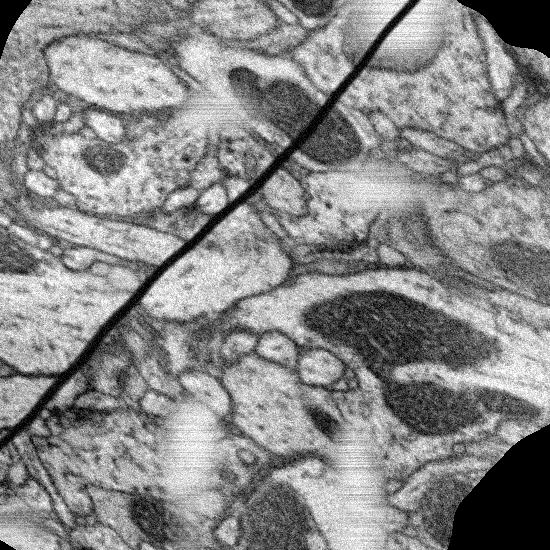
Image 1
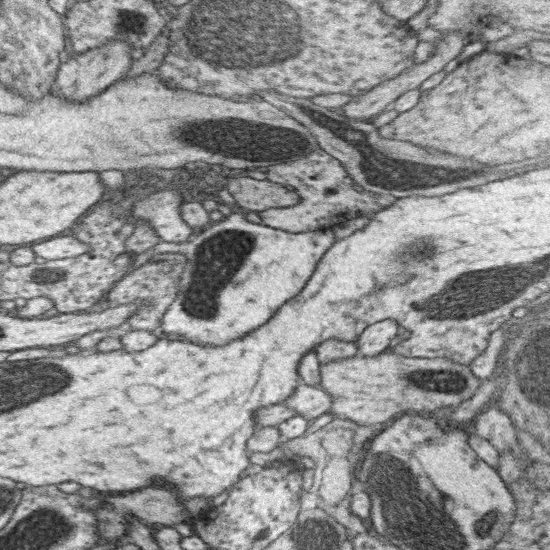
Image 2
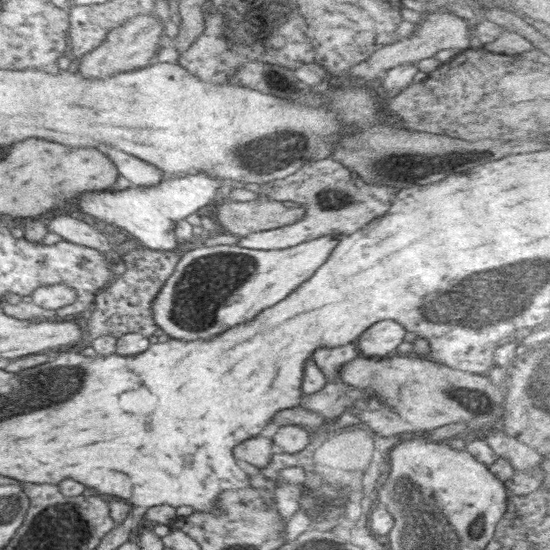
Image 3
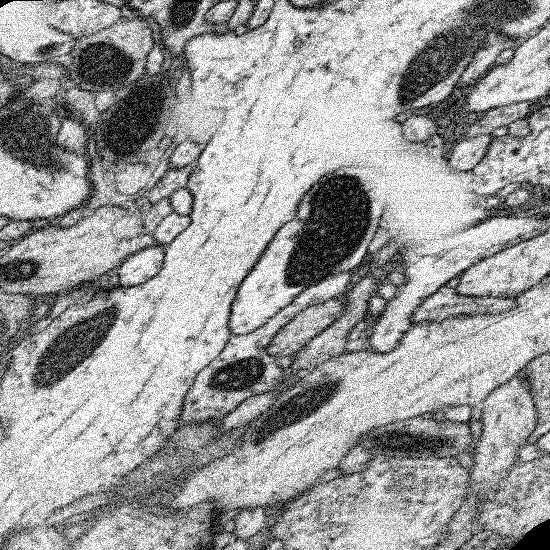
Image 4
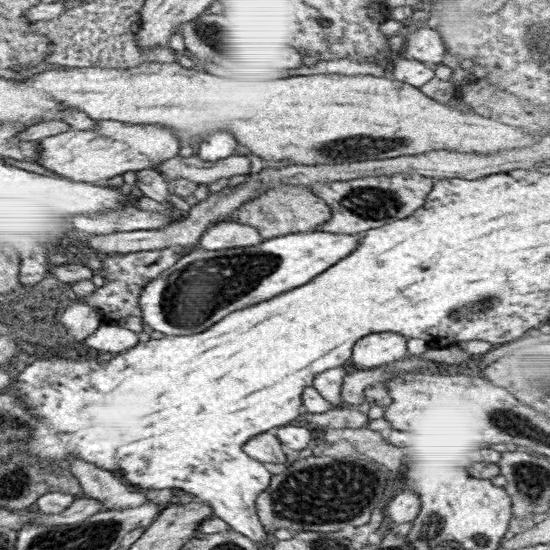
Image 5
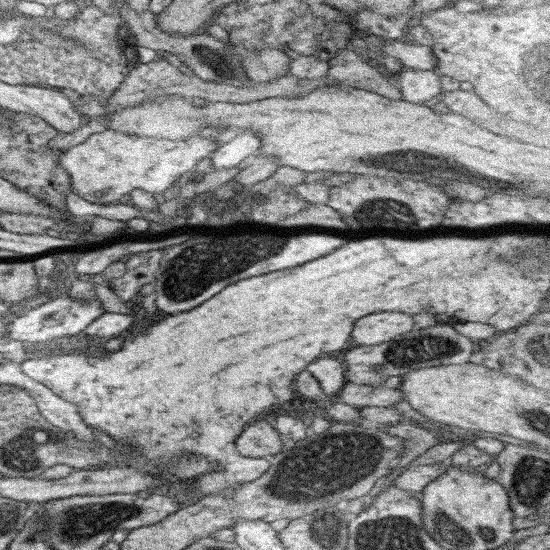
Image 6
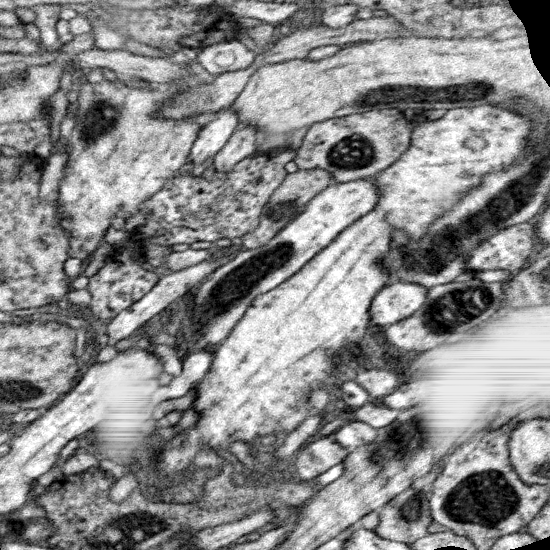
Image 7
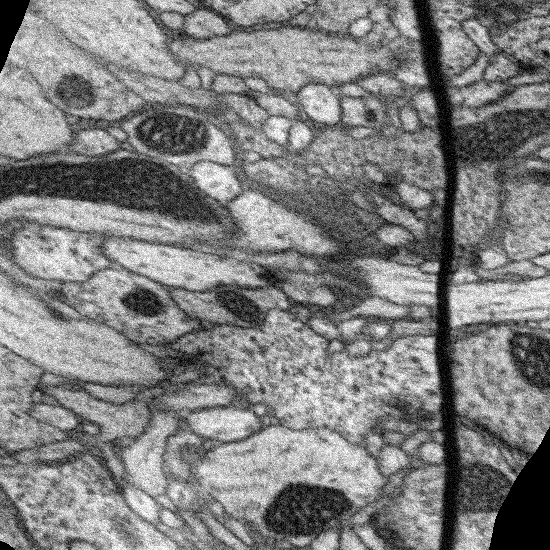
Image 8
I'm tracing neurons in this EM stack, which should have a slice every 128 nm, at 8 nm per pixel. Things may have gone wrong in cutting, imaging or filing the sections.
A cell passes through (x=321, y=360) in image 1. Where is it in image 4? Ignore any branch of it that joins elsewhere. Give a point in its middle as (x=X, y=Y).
(x=146, y=263)

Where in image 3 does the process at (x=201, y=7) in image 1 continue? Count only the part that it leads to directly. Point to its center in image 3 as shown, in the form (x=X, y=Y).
(x=132, y=45)

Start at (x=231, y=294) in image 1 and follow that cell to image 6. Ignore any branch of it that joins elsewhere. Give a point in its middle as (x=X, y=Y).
(x=189, y=273)

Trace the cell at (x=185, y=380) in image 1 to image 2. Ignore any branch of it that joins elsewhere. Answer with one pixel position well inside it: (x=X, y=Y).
(x=313, y=404)

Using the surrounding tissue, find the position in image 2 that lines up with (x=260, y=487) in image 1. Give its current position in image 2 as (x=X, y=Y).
(x=361, y=455)

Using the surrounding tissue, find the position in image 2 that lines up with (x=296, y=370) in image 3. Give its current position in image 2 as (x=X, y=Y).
(x=299, y=375)

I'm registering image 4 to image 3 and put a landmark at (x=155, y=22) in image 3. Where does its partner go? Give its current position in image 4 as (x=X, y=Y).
(x=509, y=428)

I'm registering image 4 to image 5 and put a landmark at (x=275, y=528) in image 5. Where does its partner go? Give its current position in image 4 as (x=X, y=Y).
(x=161, y=55)

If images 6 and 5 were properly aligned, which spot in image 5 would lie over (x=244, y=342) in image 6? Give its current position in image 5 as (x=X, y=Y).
(x=248, y=362)

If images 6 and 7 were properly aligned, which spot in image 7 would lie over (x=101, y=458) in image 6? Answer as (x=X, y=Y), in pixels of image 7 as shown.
(x=171, y=531)

